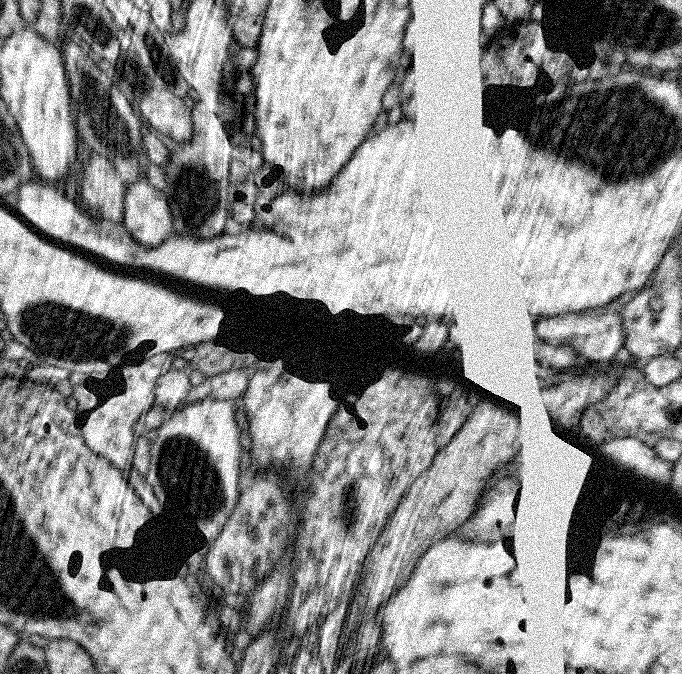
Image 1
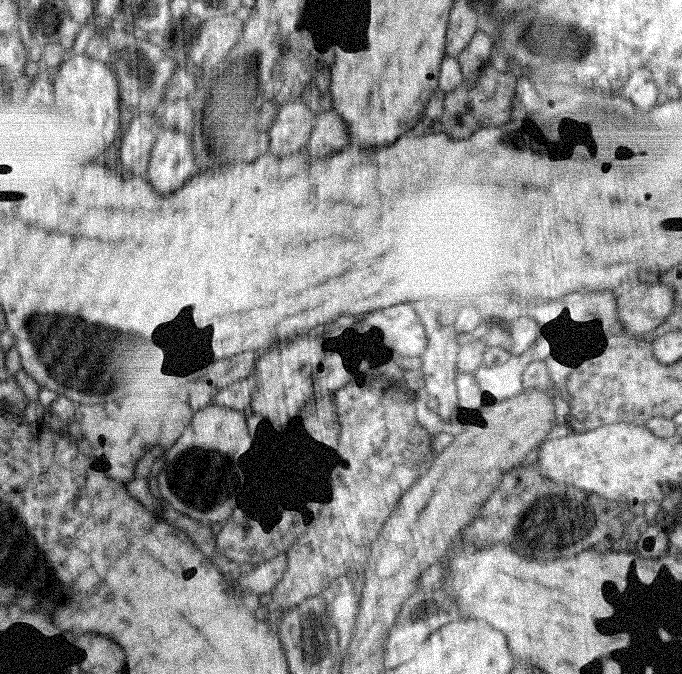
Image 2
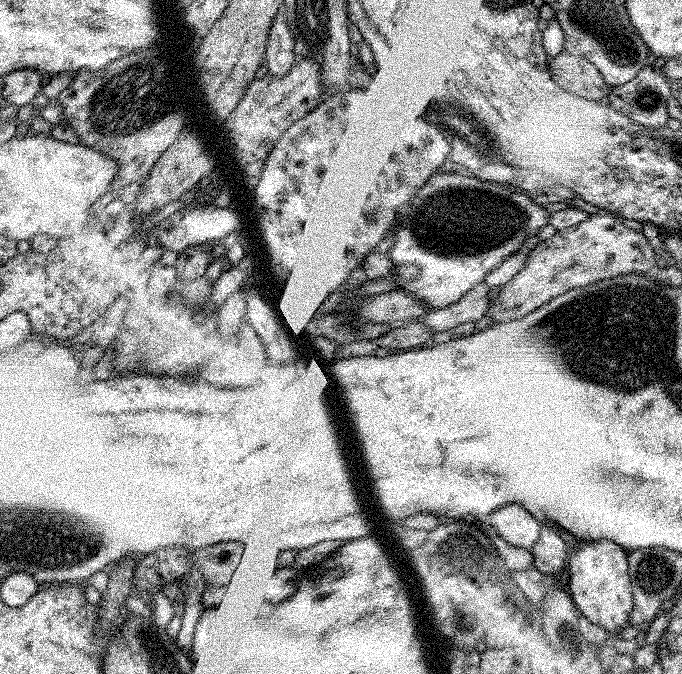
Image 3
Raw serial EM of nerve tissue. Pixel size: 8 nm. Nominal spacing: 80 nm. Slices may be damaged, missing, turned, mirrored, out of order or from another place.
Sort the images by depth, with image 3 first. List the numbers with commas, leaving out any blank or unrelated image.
3, 2, 1

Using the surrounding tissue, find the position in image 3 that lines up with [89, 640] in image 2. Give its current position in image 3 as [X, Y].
[595, 89]

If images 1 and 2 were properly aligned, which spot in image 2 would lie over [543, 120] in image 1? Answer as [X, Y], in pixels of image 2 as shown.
[509, 139]

